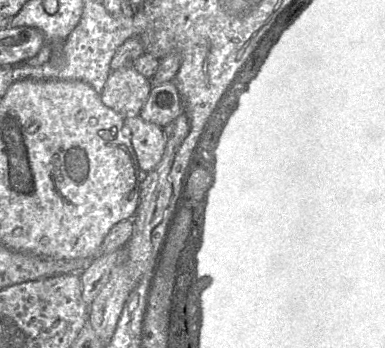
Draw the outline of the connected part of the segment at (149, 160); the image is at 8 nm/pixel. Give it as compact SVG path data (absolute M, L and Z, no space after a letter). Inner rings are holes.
M140 115L124 117L127 133L142 172L151 171L162 159L166 134L162 127L145 121Z

